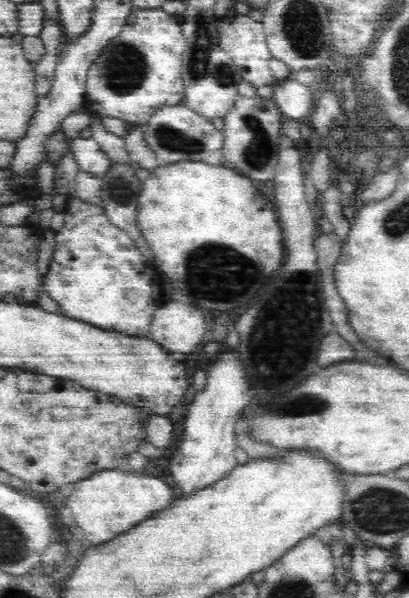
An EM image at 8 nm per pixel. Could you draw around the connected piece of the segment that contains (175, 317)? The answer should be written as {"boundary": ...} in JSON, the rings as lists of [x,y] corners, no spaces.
{"boundary":[[[167,302],[163,306],[158,306],[152,311],[149,330],[145,337],[151,339],[155,344],[167,350],[167,352],[179,352],[179,354],[189,354],[195,352],[196,346],[201,344],[205,332],[205,316],[181,302]]]}

